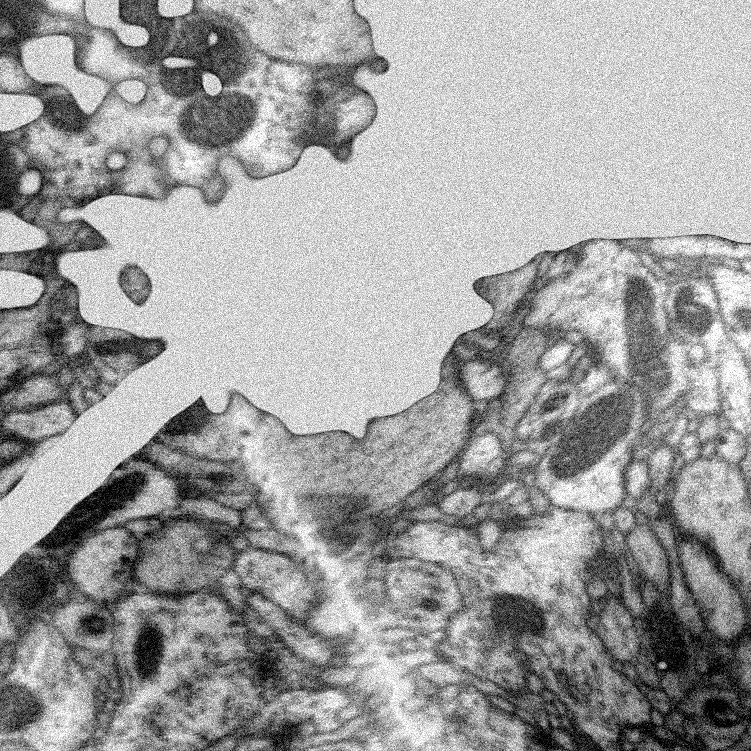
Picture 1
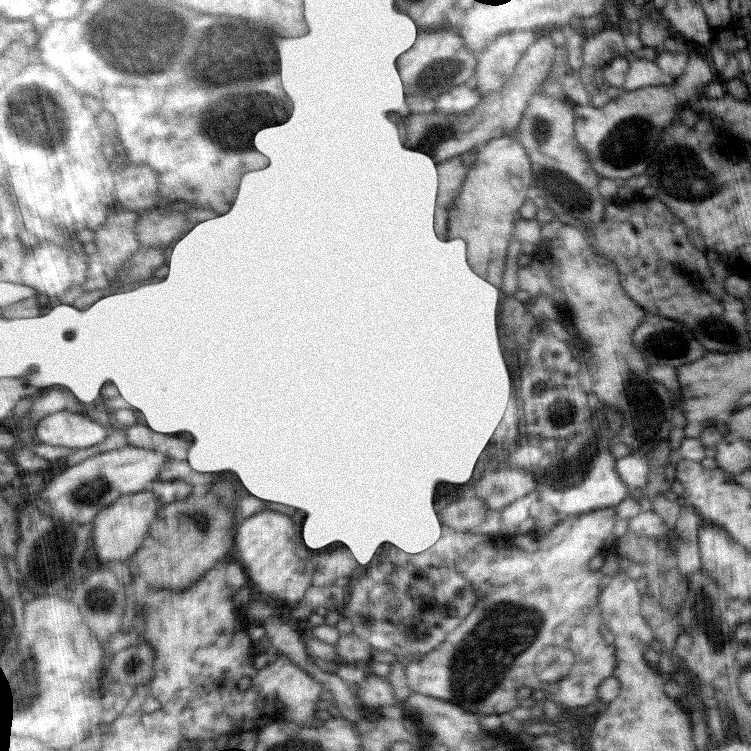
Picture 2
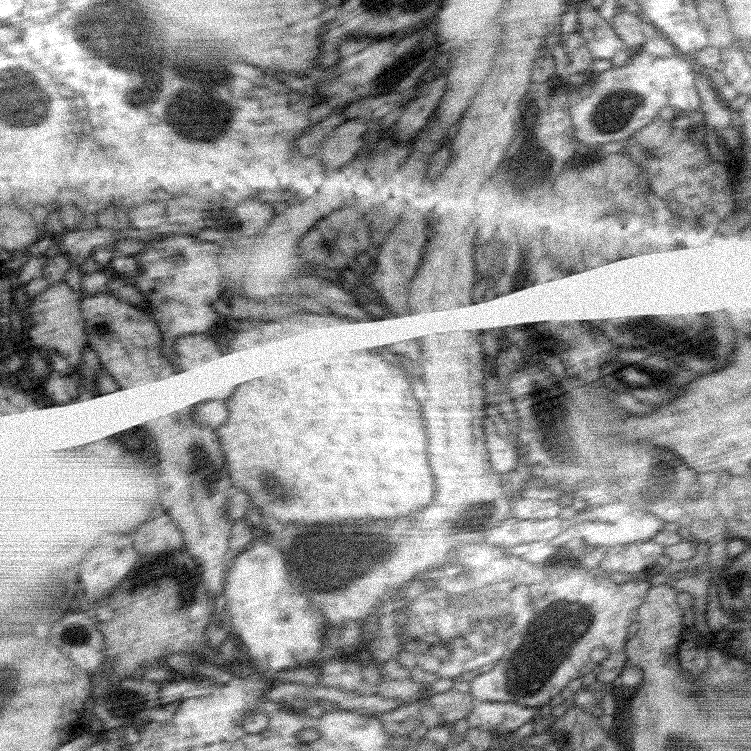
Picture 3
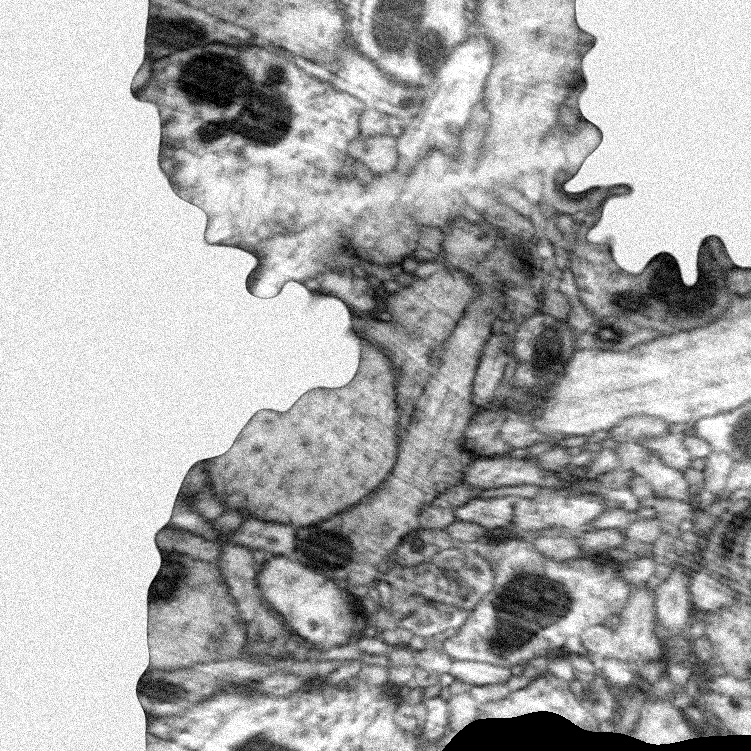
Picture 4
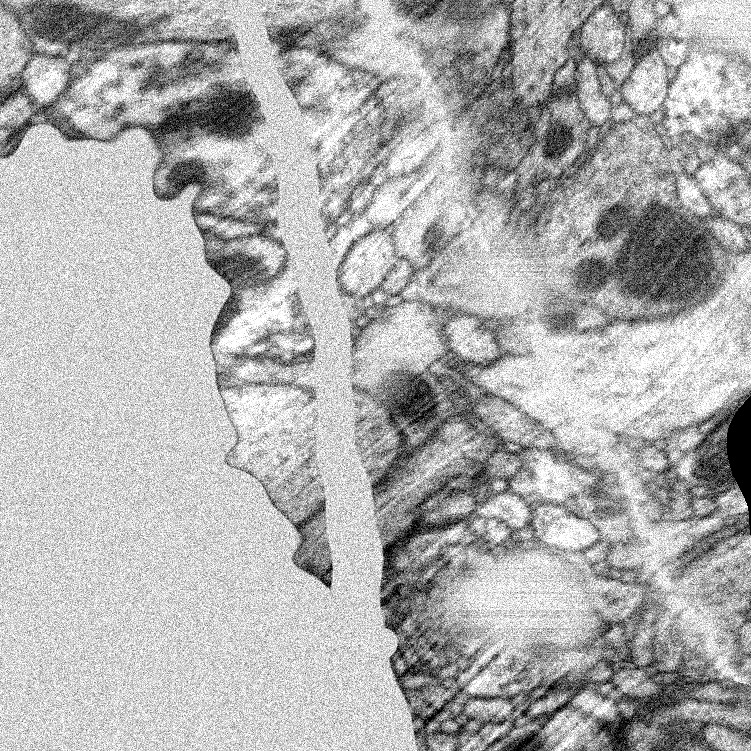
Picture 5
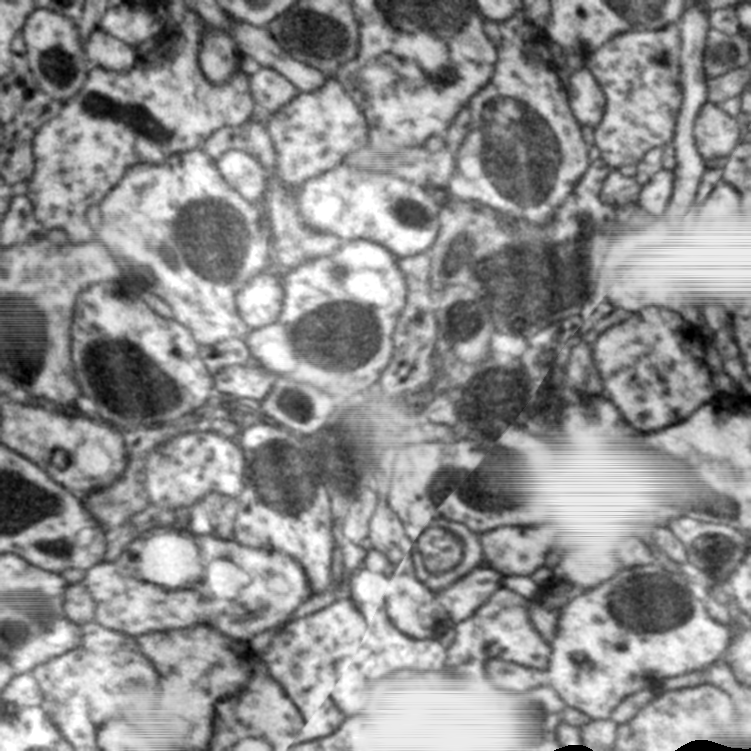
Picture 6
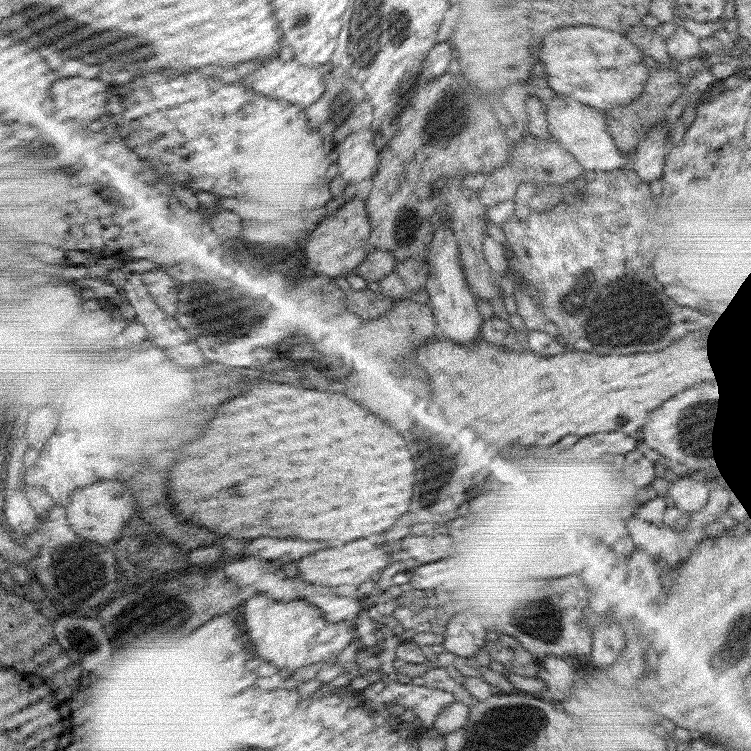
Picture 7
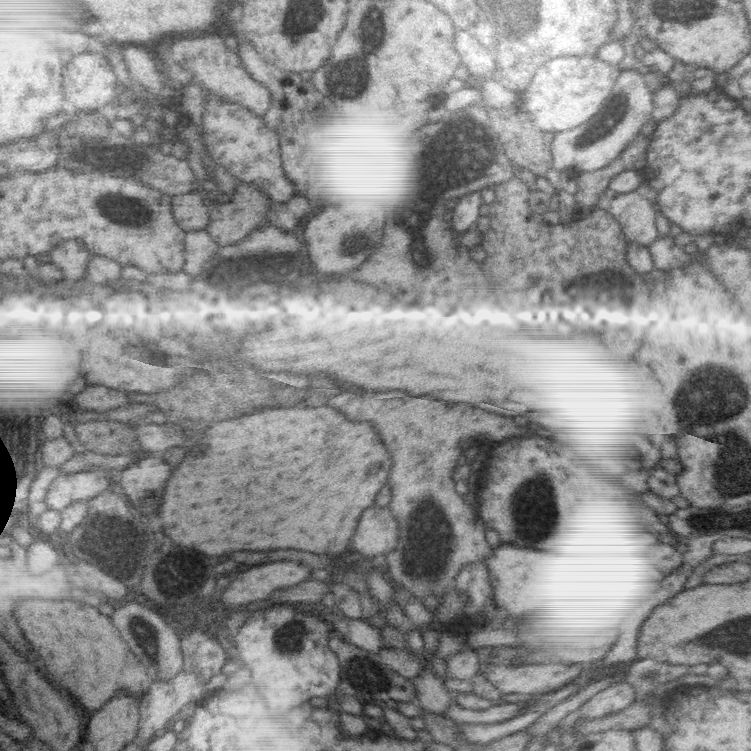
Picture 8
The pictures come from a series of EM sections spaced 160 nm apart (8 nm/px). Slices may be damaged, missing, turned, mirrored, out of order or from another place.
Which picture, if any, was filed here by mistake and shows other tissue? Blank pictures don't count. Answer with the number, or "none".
6

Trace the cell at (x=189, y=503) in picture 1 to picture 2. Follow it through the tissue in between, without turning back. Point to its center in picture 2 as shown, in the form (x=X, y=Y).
(x=140, y=435)

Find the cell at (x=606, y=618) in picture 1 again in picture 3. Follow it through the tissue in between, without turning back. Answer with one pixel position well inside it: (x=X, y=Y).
(x=667, y=718)

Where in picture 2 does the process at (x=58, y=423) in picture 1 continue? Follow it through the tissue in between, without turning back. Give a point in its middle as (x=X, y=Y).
(x=64, y=430)

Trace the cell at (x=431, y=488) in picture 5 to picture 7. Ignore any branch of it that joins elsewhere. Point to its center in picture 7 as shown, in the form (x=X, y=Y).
(x=358, y=562)

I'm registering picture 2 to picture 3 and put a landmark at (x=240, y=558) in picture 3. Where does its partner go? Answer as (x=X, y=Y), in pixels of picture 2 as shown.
(x=250, y=530)

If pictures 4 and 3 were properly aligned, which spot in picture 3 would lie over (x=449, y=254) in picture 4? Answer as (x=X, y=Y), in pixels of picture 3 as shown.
(x=397, y=248)

